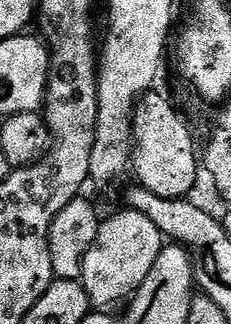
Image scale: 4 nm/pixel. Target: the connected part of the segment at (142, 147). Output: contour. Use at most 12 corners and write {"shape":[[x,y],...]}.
{"shape":[[159,90],[137,102],[133,173],[157,198],[192,195],[201,160]]}

